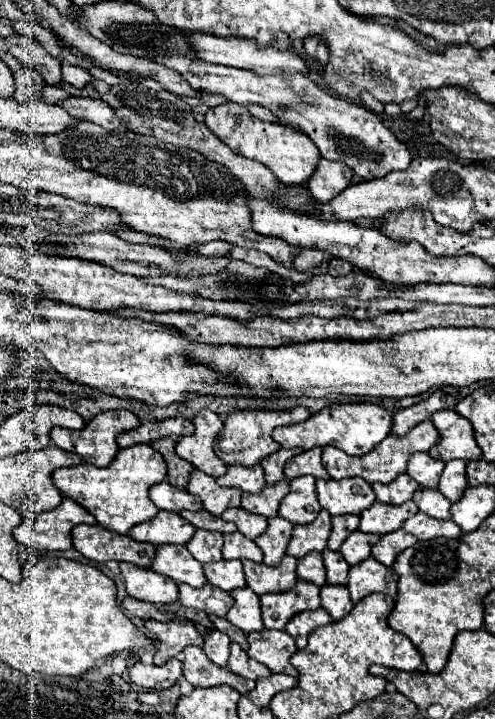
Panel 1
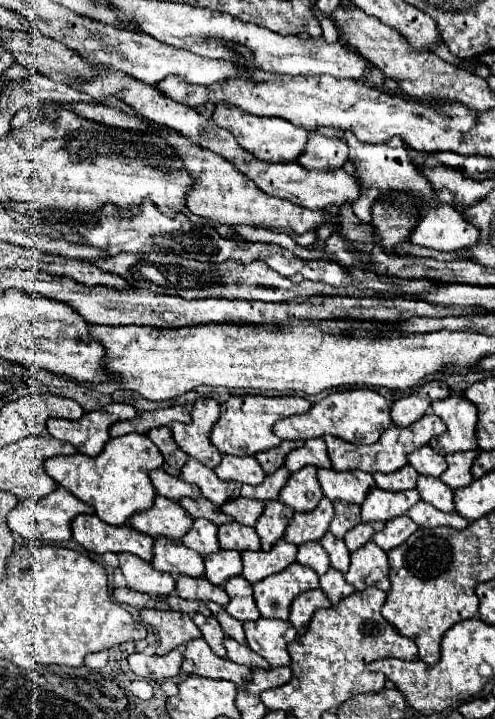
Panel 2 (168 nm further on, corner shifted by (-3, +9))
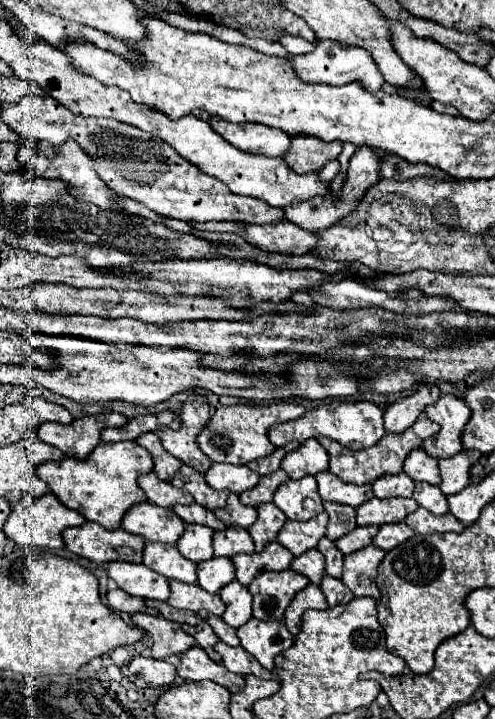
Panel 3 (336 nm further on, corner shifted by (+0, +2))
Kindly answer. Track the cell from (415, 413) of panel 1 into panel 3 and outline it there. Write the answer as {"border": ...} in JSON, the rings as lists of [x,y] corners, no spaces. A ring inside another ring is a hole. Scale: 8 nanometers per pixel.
{"border":[[[420,385],[410,397],[392,403],[384,413],[384,427],[388,433],[406,431],[424,413],[426,405],[438,401],[440,391],[436,385]]]}

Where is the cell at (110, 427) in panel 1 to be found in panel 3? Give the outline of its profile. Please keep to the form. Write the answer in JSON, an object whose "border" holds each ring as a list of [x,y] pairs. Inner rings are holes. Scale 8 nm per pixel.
{"border":[[[104,413],[104,415],[90,415],[82,419],[74,419],[68,425],[62,423],[42,423],[38,427],[38,437],[58,447],[68,457],[86,459],[90,451],[100,443],[100,433],[106,427],[122,427],[126,417],[118,413]]]}

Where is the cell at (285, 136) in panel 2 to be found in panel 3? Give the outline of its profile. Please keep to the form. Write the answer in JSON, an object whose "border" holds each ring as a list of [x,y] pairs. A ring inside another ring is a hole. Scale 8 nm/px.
{"border":[[[220,117],[210,119],[212,129],[222,135],[236,149],[246,153],[258,153],[266,157],[284,157],[290,147],[290,137],[278,129],[270,129],[266,125],[254,123],[230,123]]]}

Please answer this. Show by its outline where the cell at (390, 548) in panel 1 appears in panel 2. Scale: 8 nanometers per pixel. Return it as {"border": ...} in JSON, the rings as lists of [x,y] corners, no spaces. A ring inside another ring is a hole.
{"border":[[[399,516],[399,518],[393,518],[389,524],[385,524],[385,530],[377,532],[373,536],[373,542],[387,552],[387,550],[403,544],[417,528],[419,526],[409,516]]]}

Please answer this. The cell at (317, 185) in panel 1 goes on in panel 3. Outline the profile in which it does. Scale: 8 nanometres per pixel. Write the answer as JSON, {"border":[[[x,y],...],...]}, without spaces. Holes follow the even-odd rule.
{"border":[[[296,135],[290,141],[290,149],[284,155],[284,161],[296,173],[316,173],[332,159],[338,159],[342,151],[340,141],[318,141],[318,137],[304,137]]]}

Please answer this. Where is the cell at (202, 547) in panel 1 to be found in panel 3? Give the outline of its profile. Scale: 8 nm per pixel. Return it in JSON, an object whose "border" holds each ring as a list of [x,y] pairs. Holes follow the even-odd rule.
{"border":[[[186,525],[176,547],[186,559],[194,563],[202,563],[214,555],[212,553],[212,533],[214,531],[206,529],[204,525]]]}

